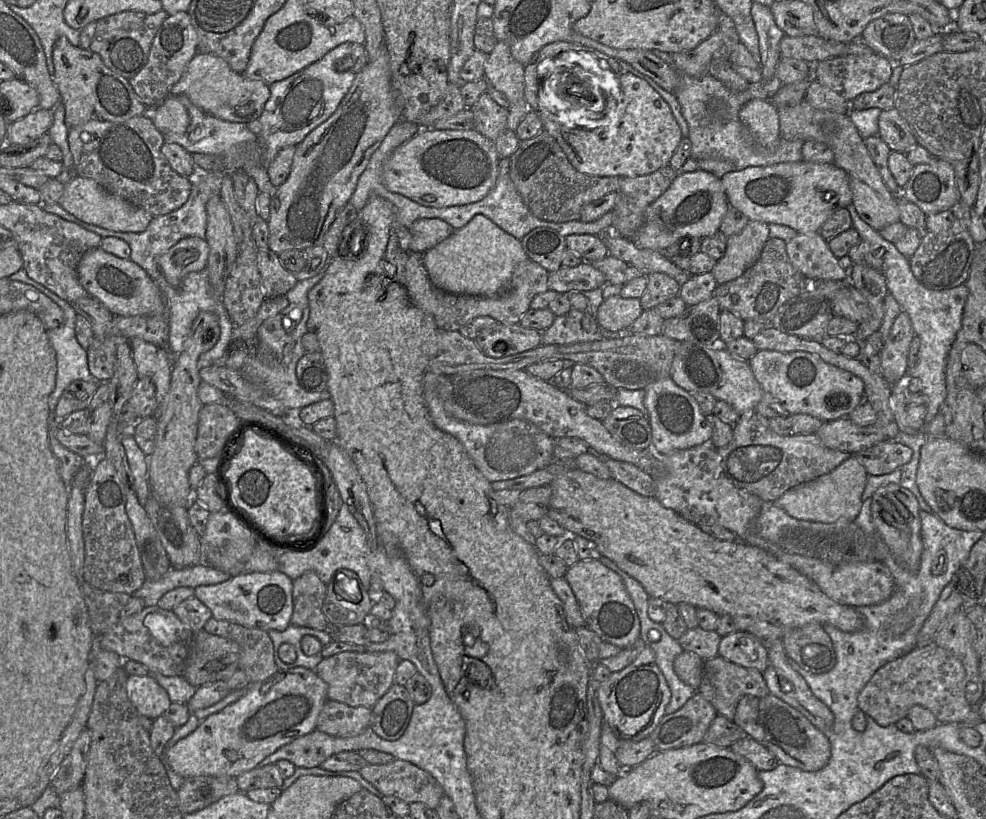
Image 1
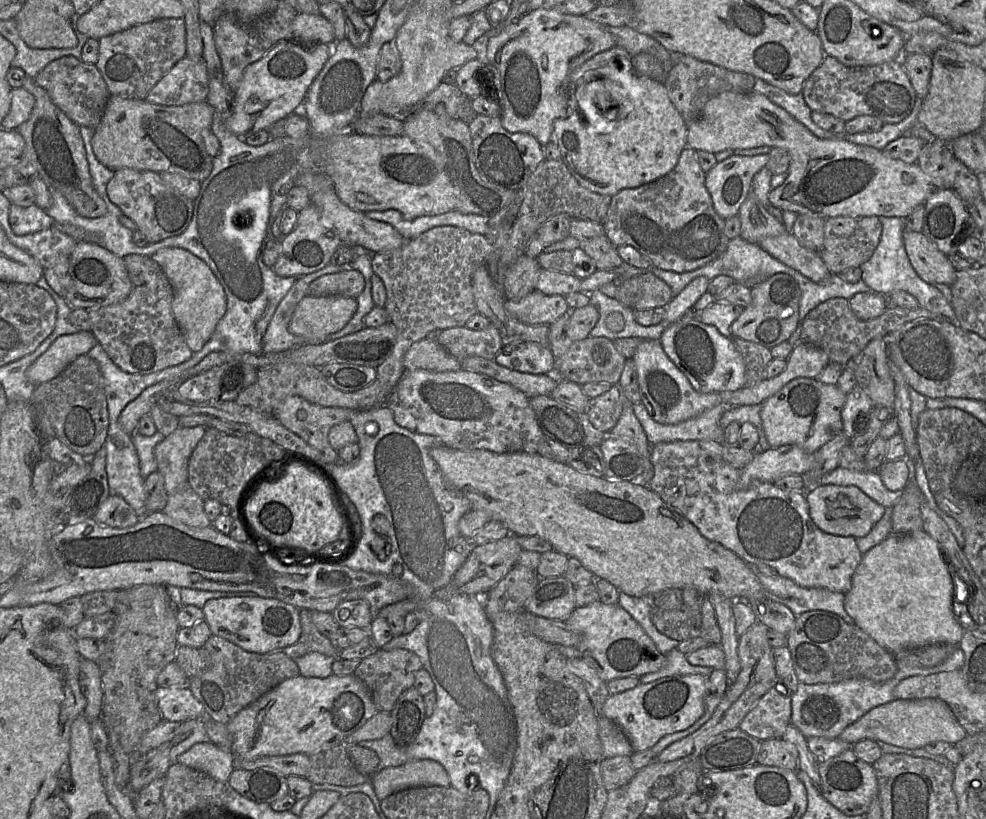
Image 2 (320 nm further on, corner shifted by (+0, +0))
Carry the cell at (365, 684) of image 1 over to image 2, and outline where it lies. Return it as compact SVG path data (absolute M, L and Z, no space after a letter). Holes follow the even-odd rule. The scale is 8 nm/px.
M379 649L371 656L362 659L353 675L365 684L377 709L390 713L400 695L413 686L415 673L422 668L423 664L419 656L410 650Z

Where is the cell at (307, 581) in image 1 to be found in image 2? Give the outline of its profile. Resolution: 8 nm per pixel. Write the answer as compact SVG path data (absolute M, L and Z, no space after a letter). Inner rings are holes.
M299 609L301 635L295 644L283 649L284 653L292 660L311 652L338 658L339 650L318 631L312 622L311 613L311 610Z

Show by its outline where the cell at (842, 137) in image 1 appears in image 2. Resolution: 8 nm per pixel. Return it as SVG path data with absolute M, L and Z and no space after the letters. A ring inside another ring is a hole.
M905 228L903 242L909 260L921 279L932 285L950 286L956 279L957 270L937 246L923 232Z

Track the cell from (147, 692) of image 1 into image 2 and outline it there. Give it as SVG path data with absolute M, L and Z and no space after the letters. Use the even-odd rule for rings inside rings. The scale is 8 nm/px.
M158 686L156 697L163 721L185 722L205 717L203 705L194 697L188 686Z

